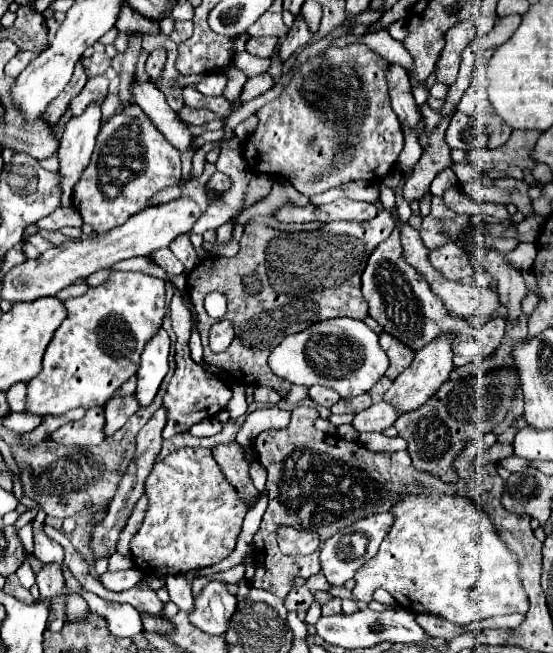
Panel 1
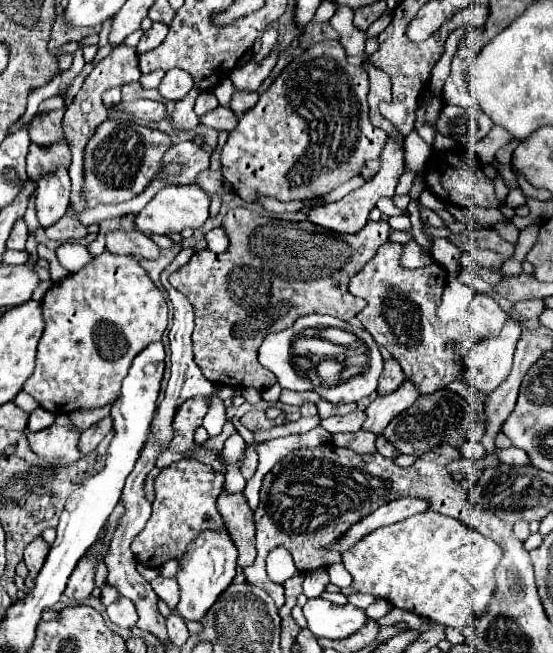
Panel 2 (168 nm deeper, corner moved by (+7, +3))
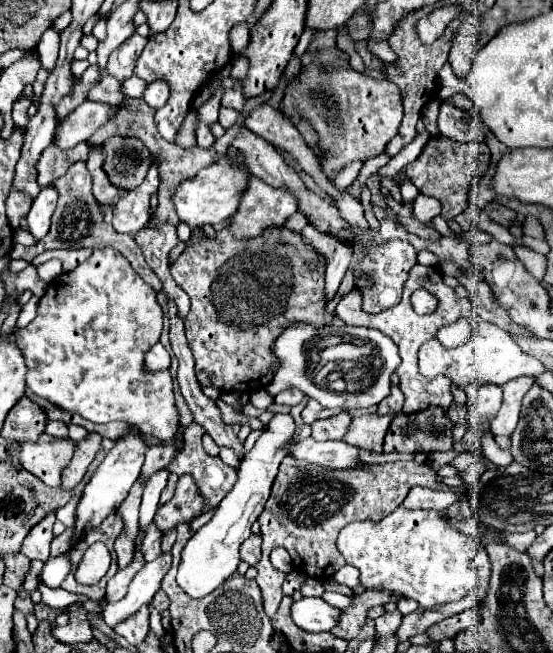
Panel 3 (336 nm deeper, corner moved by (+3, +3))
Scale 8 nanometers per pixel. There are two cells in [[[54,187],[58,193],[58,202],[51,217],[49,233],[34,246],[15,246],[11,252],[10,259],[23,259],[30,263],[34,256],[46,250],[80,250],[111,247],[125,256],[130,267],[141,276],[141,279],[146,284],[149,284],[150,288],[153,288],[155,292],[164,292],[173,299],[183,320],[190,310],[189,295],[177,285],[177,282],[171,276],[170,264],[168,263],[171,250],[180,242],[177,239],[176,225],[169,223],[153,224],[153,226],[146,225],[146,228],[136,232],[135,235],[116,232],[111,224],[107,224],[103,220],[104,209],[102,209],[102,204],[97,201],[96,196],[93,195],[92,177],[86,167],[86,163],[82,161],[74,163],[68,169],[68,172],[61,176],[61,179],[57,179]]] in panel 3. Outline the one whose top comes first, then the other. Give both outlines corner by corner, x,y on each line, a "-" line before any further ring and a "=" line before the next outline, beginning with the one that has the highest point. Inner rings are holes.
79,161
74,163
68,169
68,172
61,176
61,179
57,179
54,187
58,193
58,202
55,212
51,217
49,233
44,236
44,239
34,244
34,246
15,246
11,252
10,259
23,259
30,263
34,256
46,250
80,250
111,247
125,256
130,267
141,276
141,279
146,284
149,284
150,288
153,288
155,292
164,292
161,280
149,268
149,265
146,264
141,250
134,243
134,235
125,235
116,232
111,224
107,224
103,220
104,209
102,209
102,204
99,204
97,201
96,196
93,195
92,177
85,162
=
153,224
136,232
134,243
141,250
149,268
155,272
161,280
164,293
168,294
176,304
179,315
184,319
190,310
189,295
177,285
170,273
168,258
171,250
179,244
176,233
176,225

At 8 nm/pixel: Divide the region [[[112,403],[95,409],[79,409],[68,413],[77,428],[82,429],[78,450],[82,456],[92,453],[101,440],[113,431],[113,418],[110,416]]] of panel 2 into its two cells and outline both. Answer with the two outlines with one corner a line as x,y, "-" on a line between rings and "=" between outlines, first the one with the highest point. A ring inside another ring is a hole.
112,403
95,409
79,409
68,413
73,424
79,429
86,429
110,415
=
110,415
102,418
102,420
93,424
93,426
82,429
78,442
78,450
82,456
92,453
92,450
95,450
98,444
101,443
101,440
105,438
105,435
111,431
113,431
113,418

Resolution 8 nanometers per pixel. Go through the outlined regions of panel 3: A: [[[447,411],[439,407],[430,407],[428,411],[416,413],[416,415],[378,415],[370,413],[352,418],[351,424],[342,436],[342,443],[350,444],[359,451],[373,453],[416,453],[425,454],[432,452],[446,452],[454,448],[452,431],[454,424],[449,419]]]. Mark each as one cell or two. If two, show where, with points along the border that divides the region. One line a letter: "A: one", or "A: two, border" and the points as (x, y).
A: two, border (394, 415), (389, 422), (382, 441), (383, 451)

